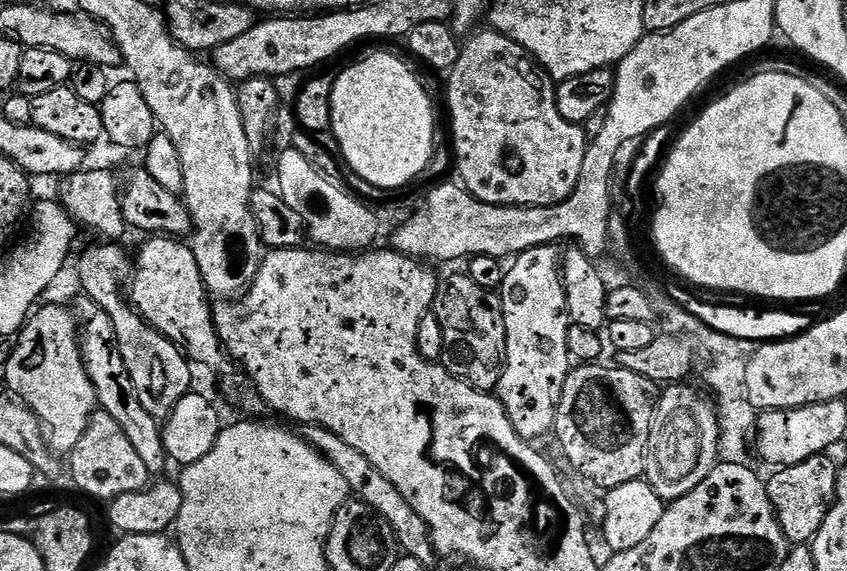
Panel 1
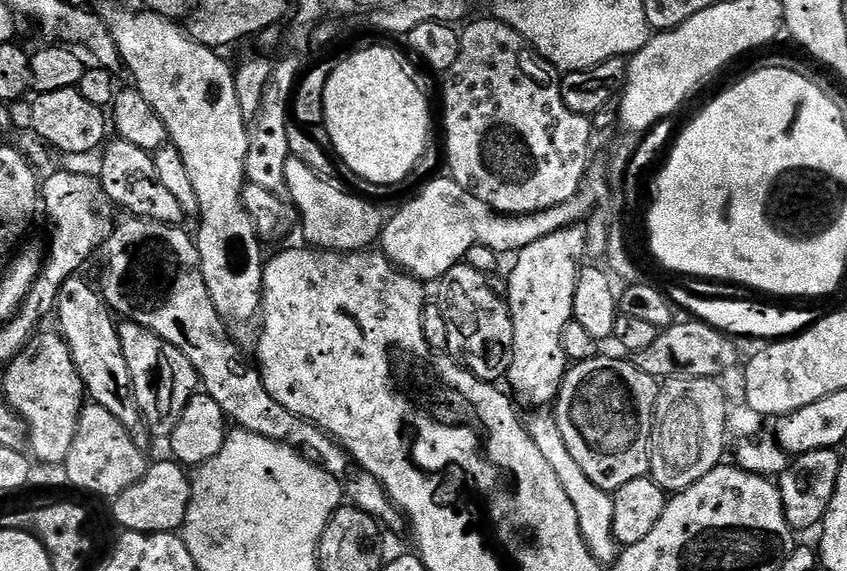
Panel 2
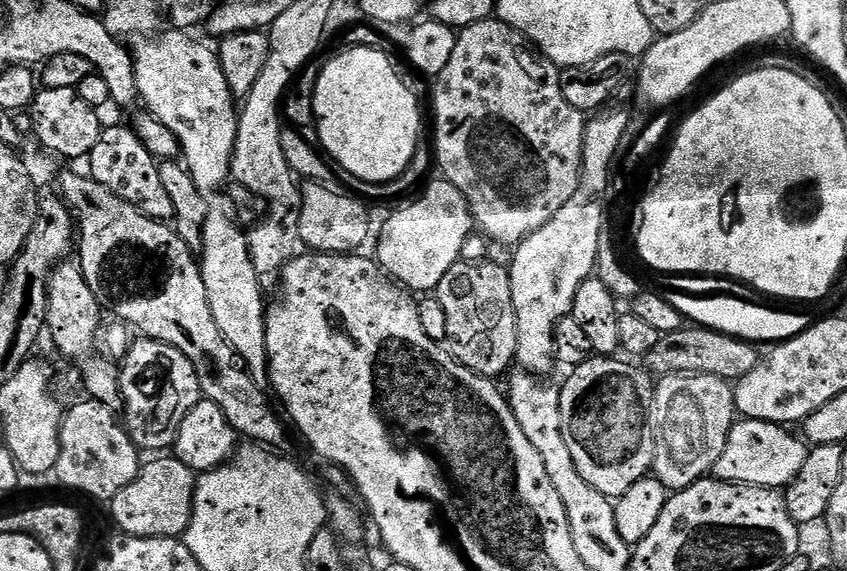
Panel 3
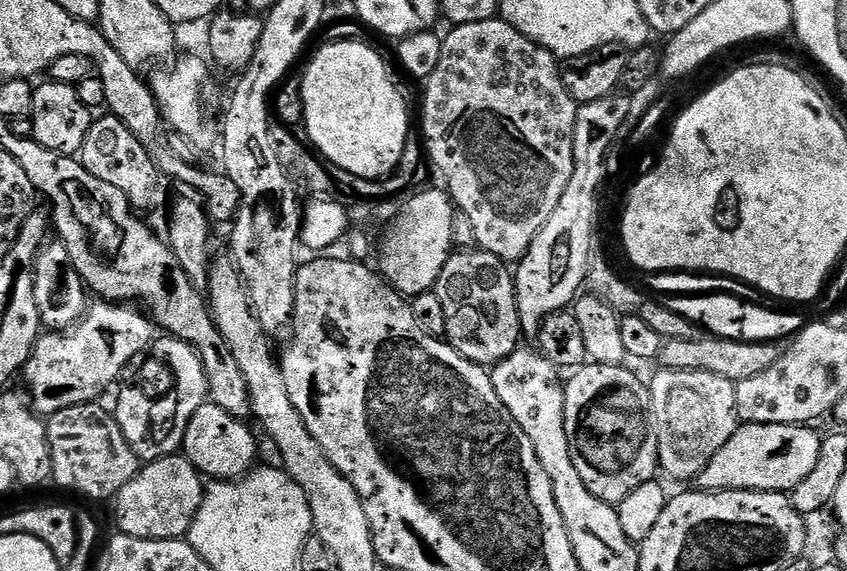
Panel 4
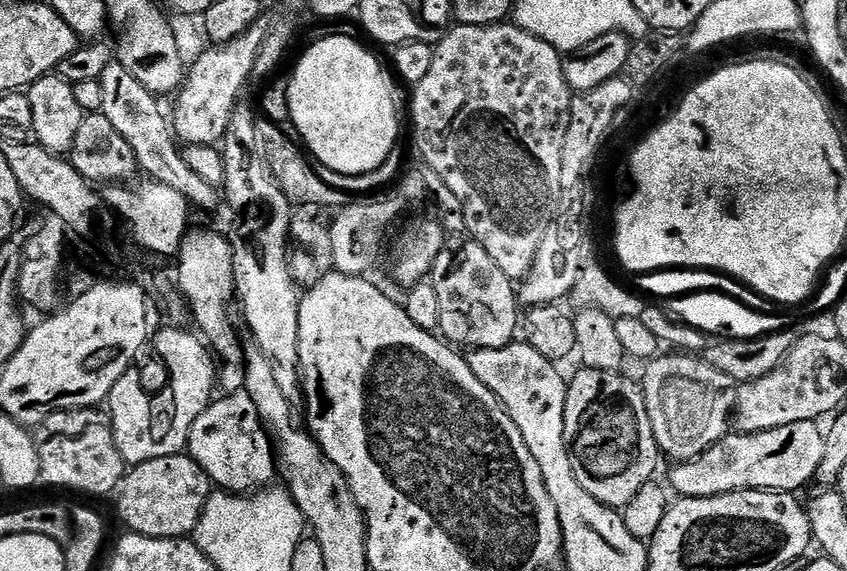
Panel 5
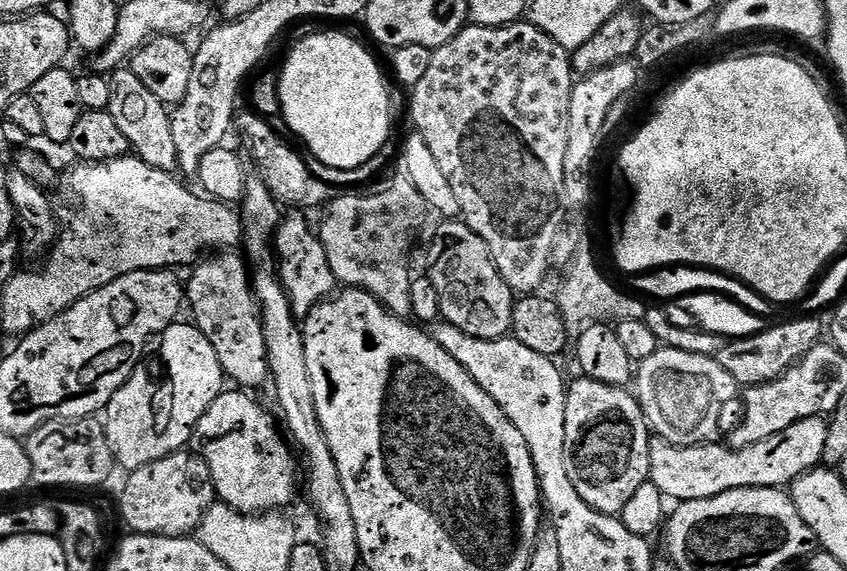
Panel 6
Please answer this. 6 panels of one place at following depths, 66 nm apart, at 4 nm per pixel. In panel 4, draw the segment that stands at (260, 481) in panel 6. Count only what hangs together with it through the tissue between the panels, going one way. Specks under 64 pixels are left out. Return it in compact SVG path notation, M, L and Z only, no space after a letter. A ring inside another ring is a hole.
M206 402L186 426L182 455L201 474L213 481L238 480L247 476L257 463L256 436L244 424L247 423L241 417L231 416L226 410L222 410L222 406Z

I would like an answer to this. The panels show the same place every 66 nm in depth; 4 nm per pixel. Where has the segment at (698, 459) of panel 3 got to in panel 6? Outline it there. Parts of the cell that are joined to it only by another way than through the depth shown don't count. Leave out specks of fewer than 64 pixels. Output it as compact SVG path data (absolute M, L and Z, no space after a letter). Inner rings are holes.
M662 346L654 354L650 354L650 358L646 358L645 360L639 361L638 367L635 369L635 372L634 372L634 395L635 395L635 398L638 401L638 403L640 403L640 408L644 412L644 416L648 420L649 429L651 429L651 431L653 433L655 433L655 435L657 437L659 437L659 439L664 440L668 444L676 444L680 448L689 448L690 446L698 446L699 444L711 444L711 443L713 443L713 441L715 441L717 439L717 437L719 437L719 436L716 436L716 435L718 435L719 432L720 432L720 419L722 419L723 416L724 416L724 407L726 407L727 404L730 403L731 400L735 398L735 396L736 396L736 399L737 399L738 385L737 385L736 380L734 378L730 378L730 374L726 374L726 370L722 370L722 366L718 363L718 361L716 361L716 357L714 357L714 356L703 356L702 354L686 354L686 350L674 350L673 348L666 348L666 347Z

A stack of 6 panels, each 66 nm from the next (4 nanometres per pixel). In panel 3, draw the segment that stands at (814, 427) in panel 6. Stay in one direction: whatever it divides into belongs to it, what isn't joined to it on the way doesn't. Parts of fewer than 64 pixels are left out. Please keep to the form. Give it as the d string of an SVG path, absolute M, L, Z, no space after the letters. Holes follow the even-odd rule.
M737 419L726 438L726 450L722 450L722 458L718 458L716 463L715 479L724 480L728 484L749 484L759 488L787 488L798 470L802 470L802 462L806 462L810 451L809 445L792 432L795 431L783 424Z

